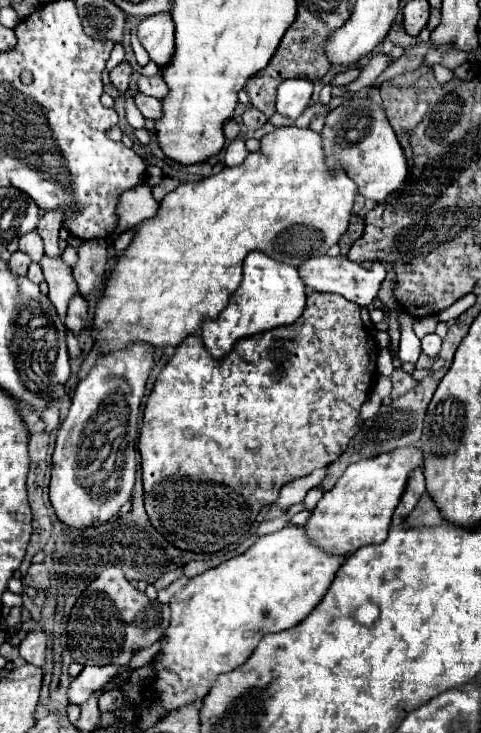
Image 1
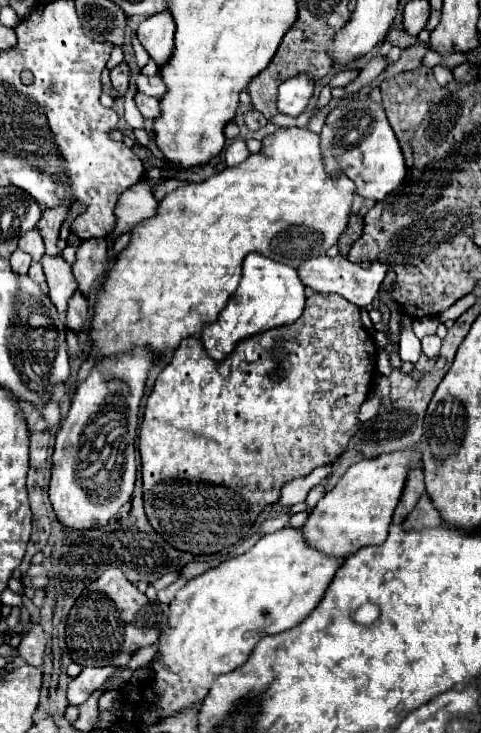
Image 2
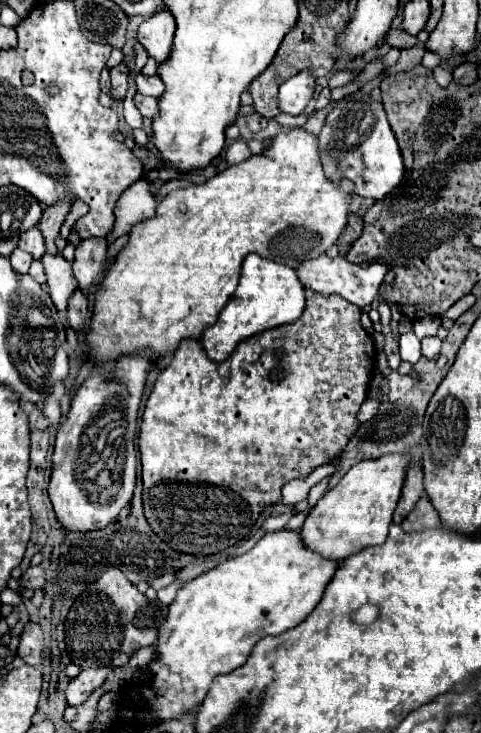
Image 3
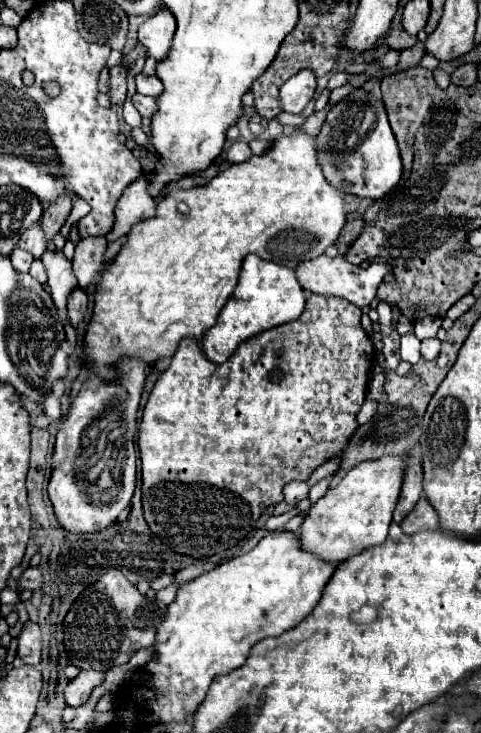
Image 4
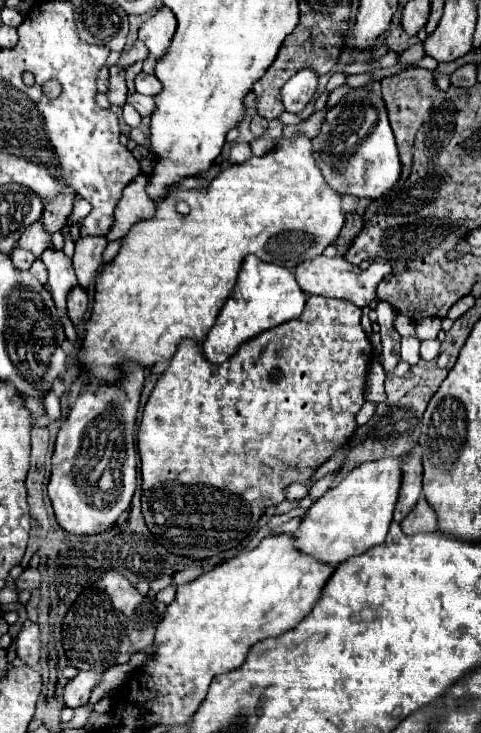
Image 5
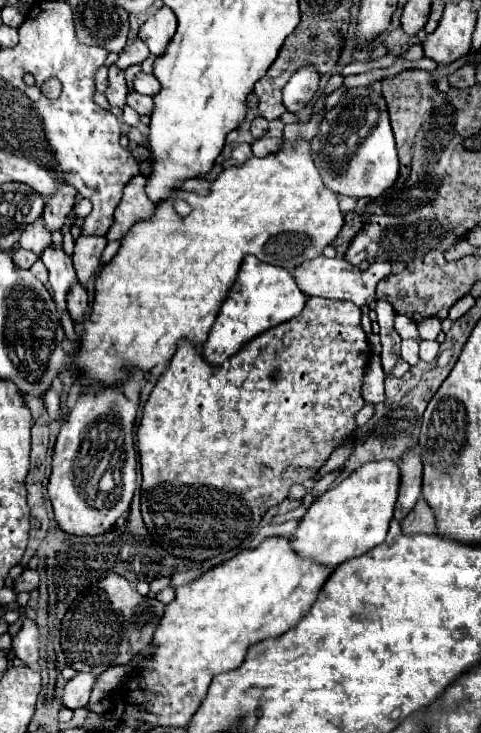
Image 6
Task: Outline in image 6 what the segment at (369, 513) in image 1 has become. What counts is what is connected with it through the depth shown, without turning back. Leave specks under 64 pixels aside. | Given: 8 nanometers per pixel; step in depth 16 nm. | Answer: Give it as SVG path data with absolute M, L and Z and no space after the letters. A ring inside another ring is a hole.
M398 460L364 464L348 478L344 478L338 486L330 488L312 502L298 528L288 536L292 548L300 552L300 556L316 560L316 564L336 568L342 562L362 556L364 552L382 544L398 498L398 484Z

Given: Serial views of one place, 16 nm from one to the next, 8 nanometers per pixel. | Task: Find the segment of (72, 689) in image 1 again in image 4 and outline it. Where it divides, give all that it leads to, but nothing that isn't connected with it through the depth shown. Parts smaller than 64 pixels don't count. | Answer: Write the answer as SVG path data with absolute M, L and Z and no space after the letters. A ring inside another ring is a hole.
M82 670L74 680L68 682L68 686L64 690L66 706L72 706L72 708L82 706L90 698L90 692L102 682L102 678L104 678L104 672Z

